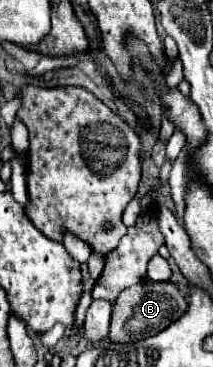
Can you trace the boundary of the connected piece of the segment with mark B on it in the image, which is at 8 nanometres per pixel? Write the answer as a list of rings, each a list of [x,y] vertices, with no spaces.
[[[148,278],[138,282],[138,286],[130,286],[122,290],[118,300],[114,302],[114,312],[112,312],[112,324],[110,324],[110,340],[128,344],[128,342],[138,342],[146,336],[154,336],[172,322],[176,322],[188,306],[188,298],[182,290],[178,290],[176,284],[170,280],[166,282],[150,282]]]

